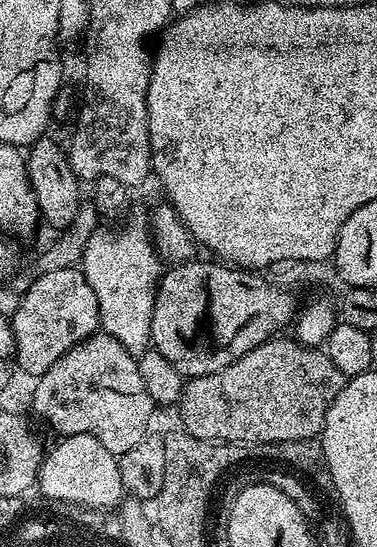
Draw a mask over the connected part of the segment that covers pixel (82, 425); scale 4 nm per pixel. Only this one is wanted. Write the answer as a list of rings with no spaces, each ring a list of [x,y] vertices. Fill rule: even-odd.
[[[103,330],[67,350],[43,375],[36,377],[34,384],[37,385],[33,388],[33,412],[39,419],[46,420],[58,437],[91,434],[91,438],[99,438],[99,442],[118,457],[150,435],[149,423],[153,420],[155,405],[151,394],[147,394],[147,386],[143,386],[143,378],[139,378],[137,356],[119,346],[119,342]]]

